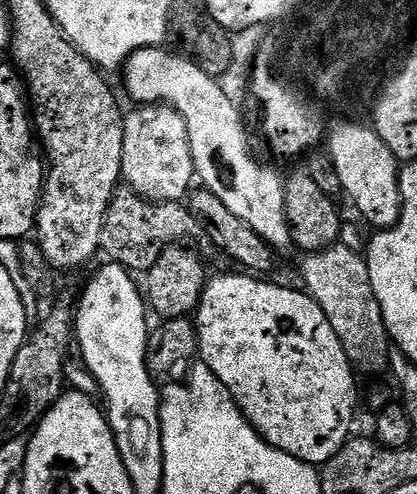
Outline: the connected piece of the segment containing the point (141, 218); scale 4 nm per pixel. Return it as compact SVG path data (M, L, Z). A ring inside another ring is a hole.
M120 188L115 191L115 195L113 196L113 200L109 204L109 208L107 209L107 215L105 216L105 224L103 225L103 244L101 247L102 253L106 257L110 259L110 261L118 262L119 265L127 267L128 270L132 272L146 272L153 268L153 264L157 264L157 260L159 259L159 253L163 251L165 246L174 246L176 244L182 243L184 240L191 240L187 238L203 238L205 231L202 226L200 226L198 220L191 215L190 209L183 202L149 202L147 199L142 198L140 194L136 190L130 188Z

